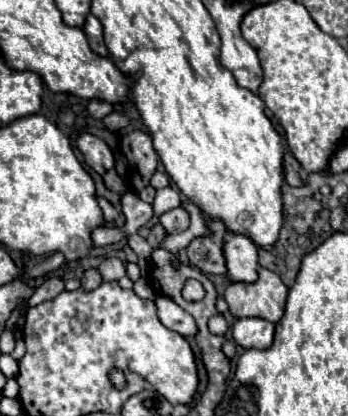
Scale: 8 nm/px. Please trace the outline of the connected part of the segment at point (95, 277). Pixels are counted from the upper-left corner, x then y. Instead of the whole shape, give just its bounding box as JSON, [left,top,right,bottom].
[81,268,103,290]

